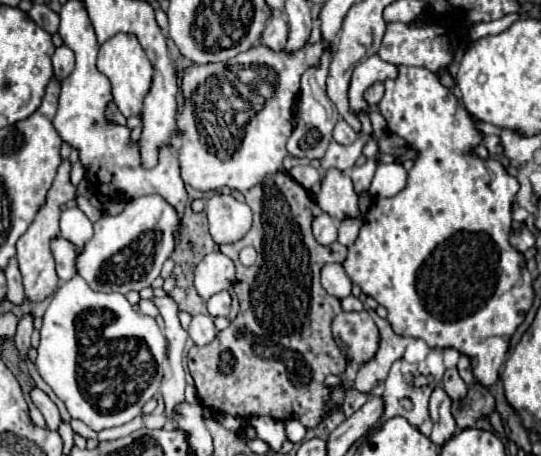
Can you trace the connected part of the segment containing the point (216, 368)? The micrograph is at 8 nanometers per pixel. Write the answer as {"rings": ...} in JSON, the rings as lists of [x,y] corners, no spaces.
{"rings":[[[280,171],[280,173],[274,173],[274,175],[266,175],[262,183],[254,185],[254,187],[248,189],[244,195],[246,195],[246,203],[250,205],[250,209],[252,209],[252,213],[254,213],[254,223],[252,223],[252,229],[250,229],[242,239],[244,239],[244,245],[252,245],[252,247],[256,249],[256,253],[258,253],[256,263],[250,265],[250,267],[244,267],[244,265],[240,263],[238,253],[240,253],[240,249],[242,249],[242,239],[236,241],[236,243],[228,243],[228,245],[222,245],[222,247],[220,247],[220,251],[222,251],[224,255],[228,255],[228,257],[236,263],[234,291],[236,291],[236,295],[238,295],[238,299],[240,299],[240,313],[236,315],[234,321],[230,321],[228,329],[224,329],[224,331],[220,331],[220,333],[216,335],[216,339],[214,339],[212,343],[208,343],[208,345],[204,345],[204,347],[196,347],[196,345],[194,345],[194,347],[188,351],[188,369],[190,369],[192,377],[194,377],[200,403],[202,403],[204,407],[208,407],[210,411],[218,413],[218,415],[228,413],[228,415],[236,415],[236,417],[244,417],[244,419],[268,415],[268,417],[278,419],[278,421],[298,419],[306,429],[316,429],[316,427],[328,417],[328,413],[330,413],[334,407],[340,407],[342,401],[344,401],[344,389],[342,389],[342,387],[326,387],[326,385],[324,385],[324,379],[326,379],[328,375],[340,375],[340,373],[344,373],[346,357],[344,357],[342,349],[336,345],[336,341],[334,341],[334,337],[332,337],[332,327],[330,327],[330,325],[332,325],[332,319],[342,311],[340,299],[336,299],[336,297],[332,297],[332,295],[328,295],[328,293],[324,291],[324,287],[320,285],[320,269],[322,269],[326,263],[342,263],[342,261],[346,259],[346,247],[340,245],[338,241],[332,243],[332,245],[326,245],[326,247],[320,245],[320,243],[316,243],[316,239],[314,239],[314,235],[312,235],[312,229],[310,229],[314,199],[312,199],[312,195],[310,195],[302,185],[298,185],[286,171]]]}

